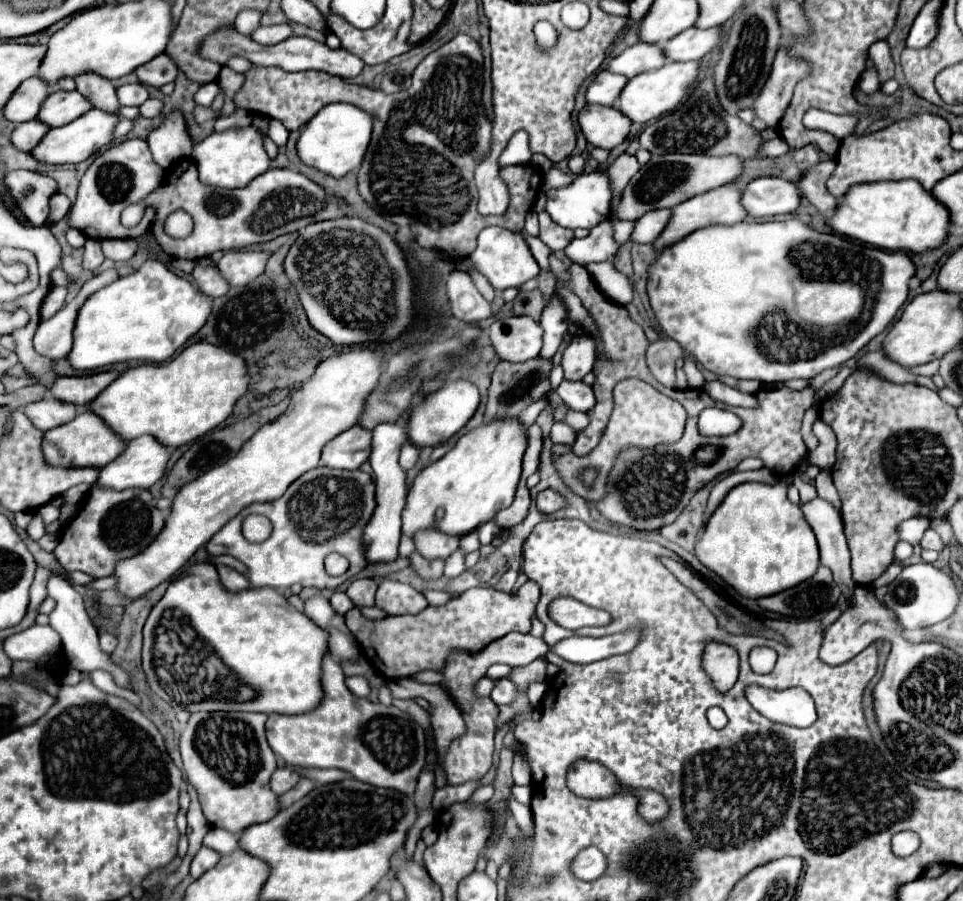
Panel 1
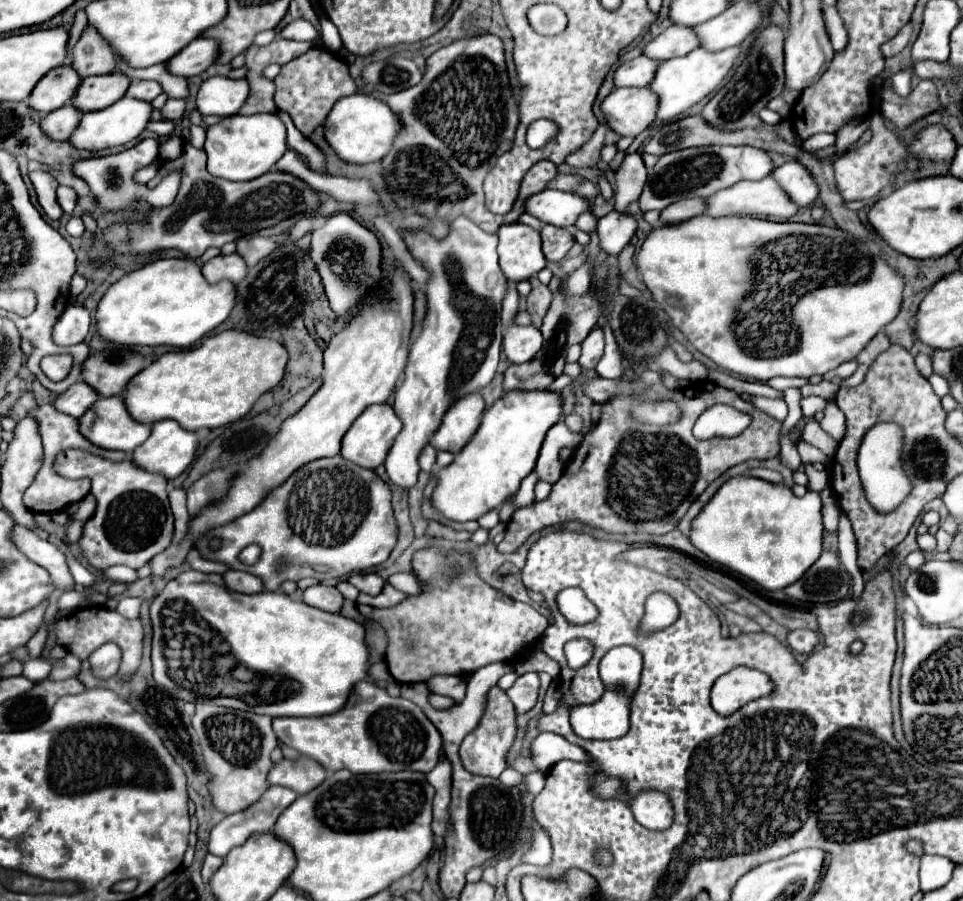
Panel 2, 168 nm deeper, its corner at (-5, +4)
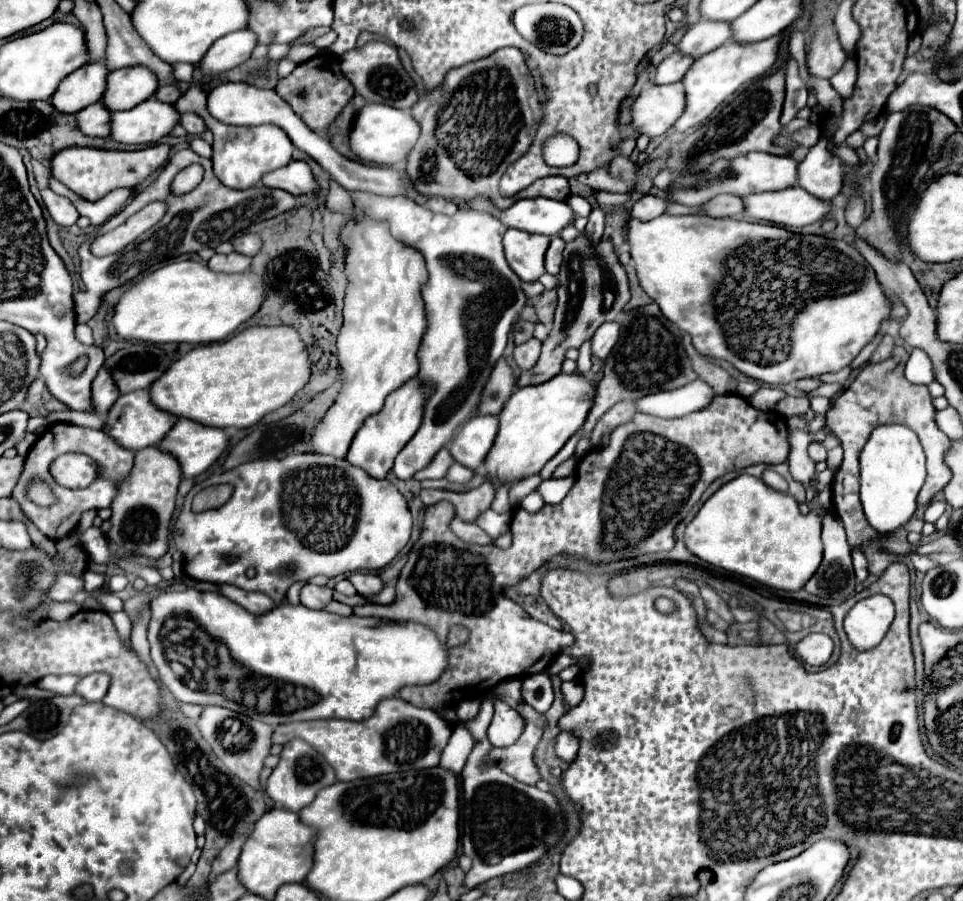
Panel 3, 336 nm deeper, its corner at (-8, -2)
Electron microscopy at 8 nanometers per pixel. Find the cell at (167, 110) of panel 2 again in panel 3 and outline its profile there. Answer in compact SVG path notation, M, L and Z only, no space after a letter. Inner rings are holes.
M185 112L185 114L181 114L179 124L181 124L181 126L187 130L187 134L191 134L191 136L199 136L199 134L205 130L205 122L203 122L203 118L199 118L199 116L193 114L193 112Z

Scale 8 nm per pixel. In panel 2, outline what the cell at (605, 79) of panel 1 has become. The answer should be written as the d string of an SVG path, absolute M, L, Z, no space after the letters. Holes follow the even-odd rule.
M644 56L624 62L614 74L614 86L648 86L652 82L652 74L656 74L656 66L660 66L660 60Z

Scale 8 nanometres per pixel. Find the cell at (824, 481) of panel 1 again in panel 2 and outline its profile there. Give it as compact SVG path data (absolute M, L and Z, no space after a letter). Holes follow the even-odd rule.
M840 510L840 526L838 526L838 552L840 552L840 562L842 566L850 572L852 580L854 580L854 598L858 598L858 594L864 588L864 580L862 580L862 570L858 568L858 550L856 550L856 538L850 526L850 520L846 518L846 512Z

